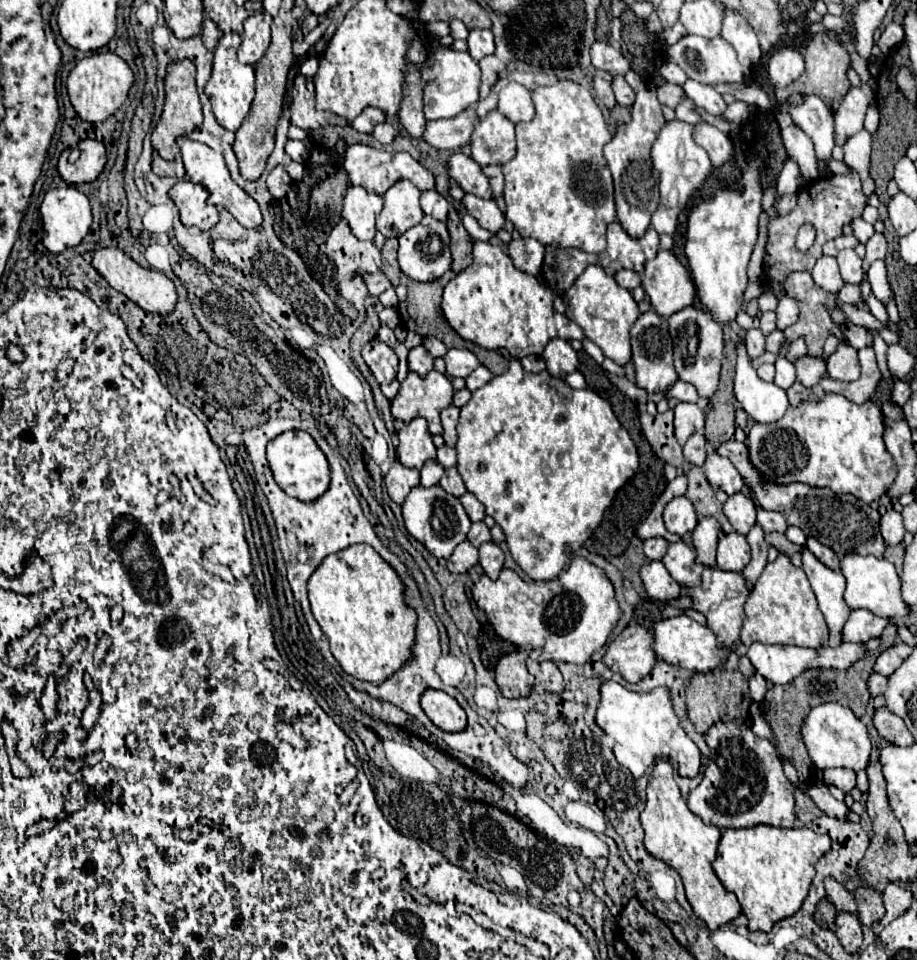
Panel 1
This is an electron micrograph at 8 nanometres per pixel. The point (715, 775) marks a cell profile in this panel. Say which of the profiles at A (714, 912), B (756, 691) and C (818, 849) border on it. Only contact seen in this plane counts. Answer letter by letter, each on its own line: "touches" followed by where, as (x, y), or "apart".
A: touches (700, 817)
B: apart
C: touches (757, 825)

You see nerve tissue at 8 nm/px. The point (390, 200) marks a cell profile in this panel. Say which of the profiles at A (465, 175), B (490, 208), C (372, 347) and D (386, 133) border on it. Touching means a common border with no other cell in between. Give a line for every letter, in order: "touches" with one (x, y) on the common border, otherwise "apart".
A: apart
B: apart
C: apart
D: apart

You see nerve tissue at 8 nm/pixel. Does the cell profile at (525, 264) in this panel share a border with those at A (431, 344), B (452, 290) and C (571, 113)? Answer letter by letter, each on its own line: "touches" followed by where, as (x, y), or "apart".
A: apart
B: touches (515, 266)
C: touches (534, 239)

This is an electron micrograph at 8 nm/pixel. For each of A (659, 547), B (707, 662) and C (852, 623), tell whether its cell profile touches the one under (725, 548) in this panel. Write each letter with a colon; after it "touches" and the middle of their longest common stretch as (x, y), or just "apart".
A: apart
B: apart
C: apart

